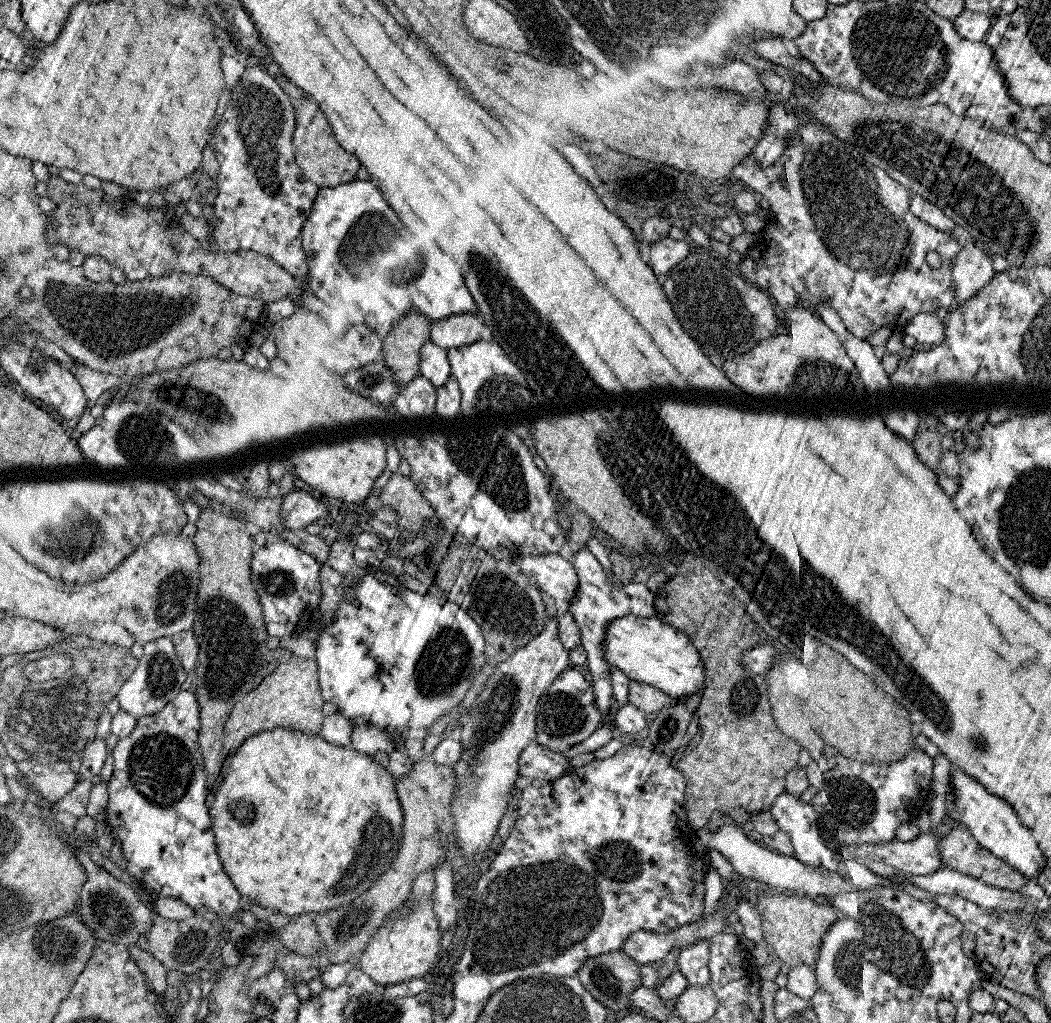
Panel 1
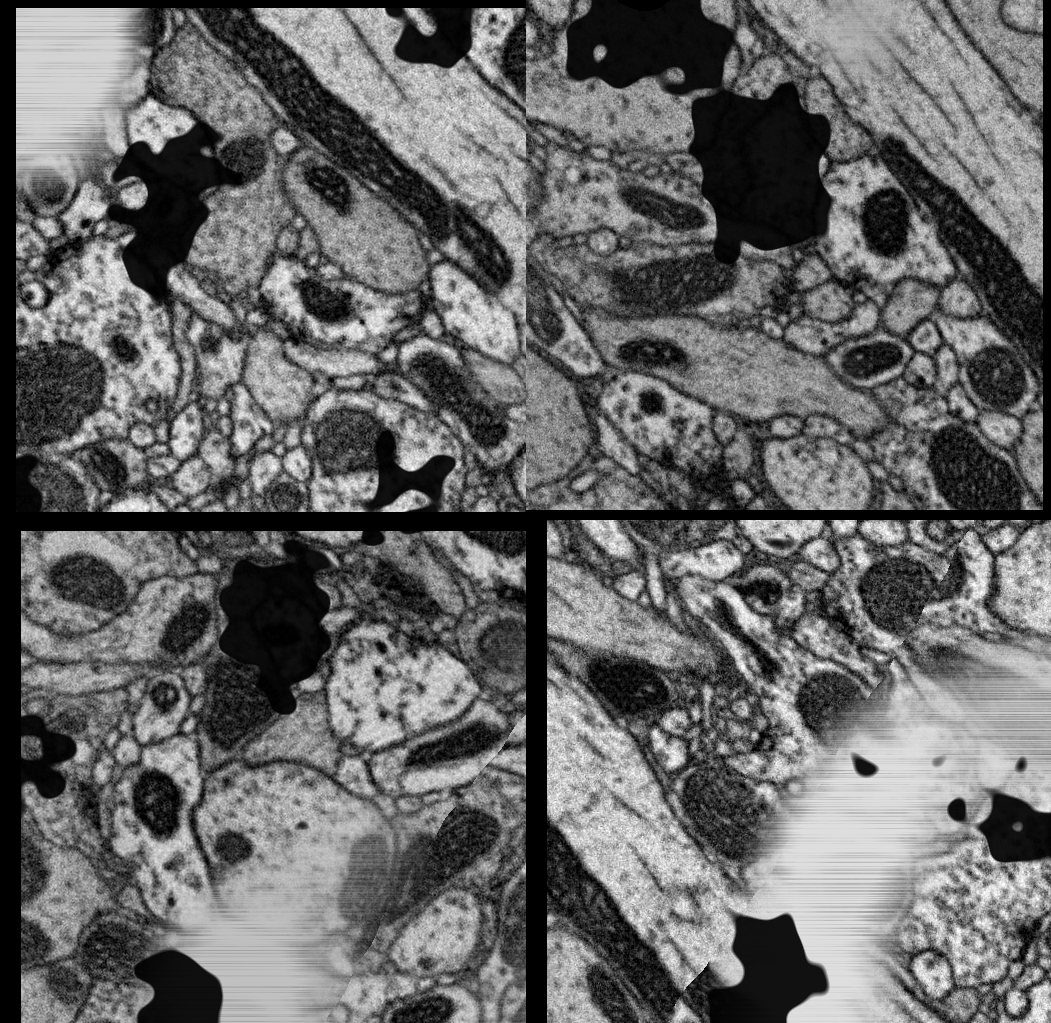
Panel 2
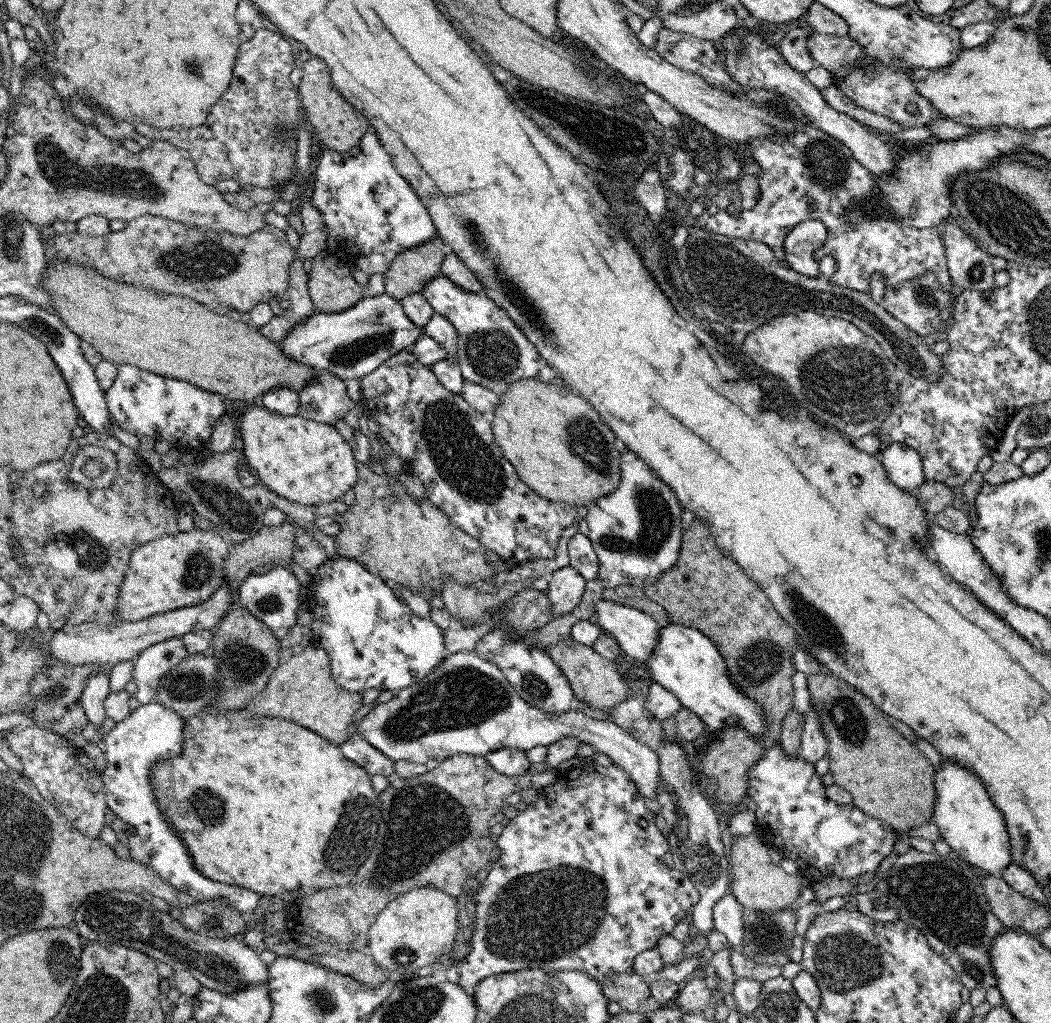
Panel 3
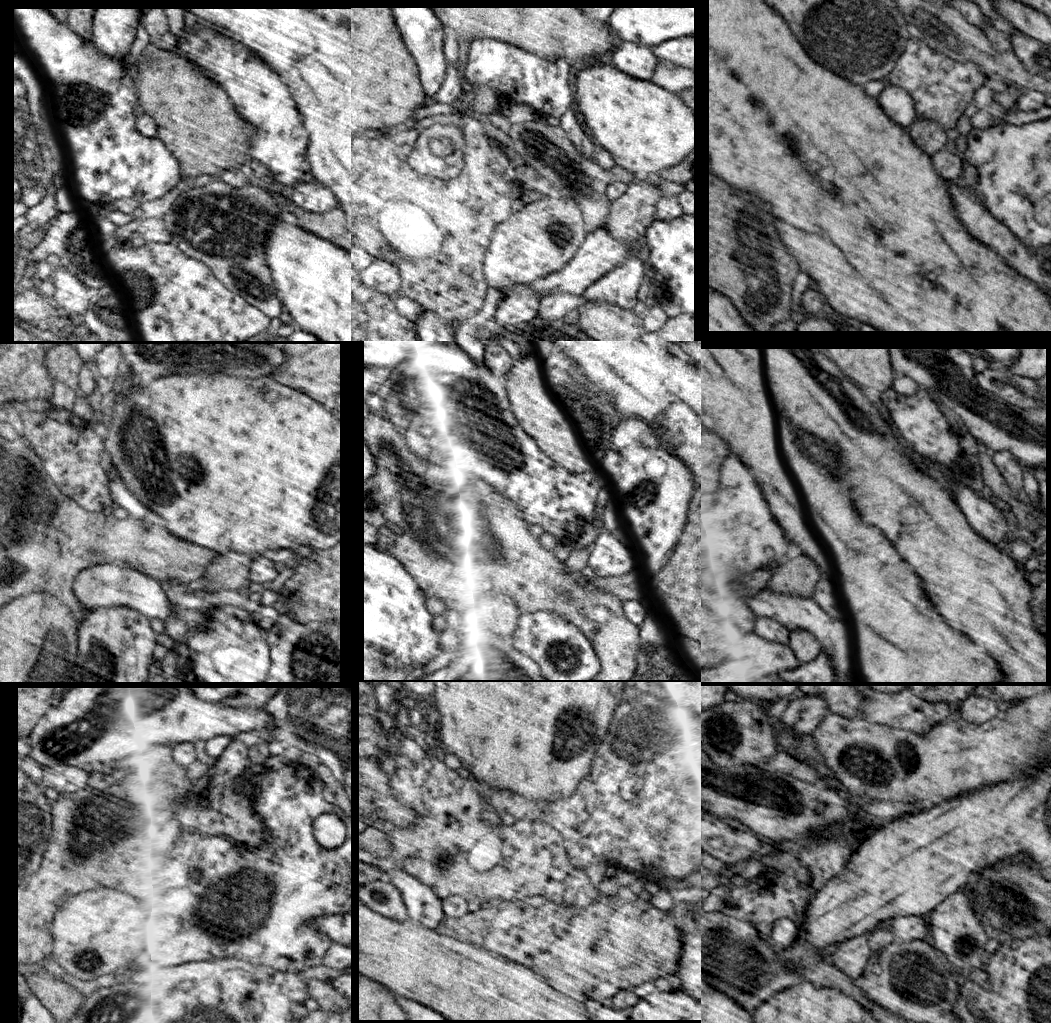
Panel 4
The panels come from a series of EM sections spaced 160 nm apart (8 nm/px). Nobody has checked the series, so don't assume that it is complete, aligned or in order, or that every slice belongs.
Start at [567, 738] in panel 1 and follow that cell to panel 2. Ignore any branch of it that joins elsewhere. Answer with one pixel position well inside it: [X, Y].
[48, 180]

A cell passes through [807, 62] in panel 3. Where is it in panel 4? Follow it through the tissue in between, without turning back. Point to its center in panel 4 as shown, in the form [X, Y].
[802, 714]

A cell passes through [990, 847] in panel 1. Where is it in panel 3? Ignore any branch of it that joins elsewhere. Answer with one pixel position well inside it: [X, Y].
[967, 821]

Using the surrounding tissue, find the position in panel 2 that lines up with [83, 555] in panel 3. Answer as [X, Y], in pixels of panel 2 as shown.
[93, 591]

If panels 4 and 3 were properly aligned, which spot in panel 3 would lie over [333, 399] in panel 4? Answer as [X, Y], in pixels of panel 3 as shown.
[333, 733]

